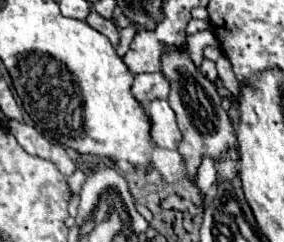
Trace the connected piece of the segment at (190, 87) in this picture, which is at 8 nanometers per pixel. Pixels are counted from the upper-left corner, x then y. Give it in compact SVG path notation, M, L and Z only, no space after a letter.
M166 52L166 56L162 56L162 72L172 86L168 102L176 112L178 126L182 132L182 142L178 146L178 152L184 158L188 178L196 182L196 174L202 158L208 156L212 160L220 160L220 156L234 146L236 134L226 110L222 108L222 102L214 84L196 70L196 66L192 64L186 52Z

